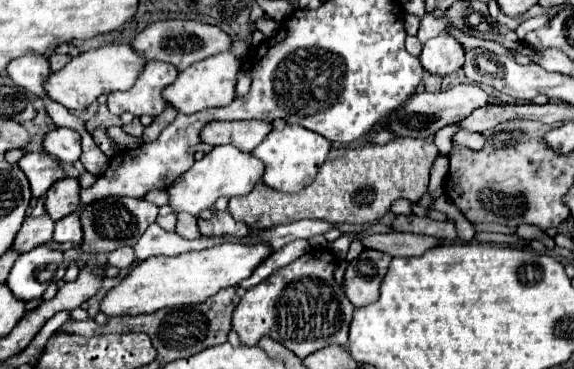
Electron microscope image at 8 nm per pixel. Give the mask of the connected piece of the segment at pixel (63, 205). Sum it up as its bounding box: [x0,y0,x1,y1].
[45,178,79,222]

